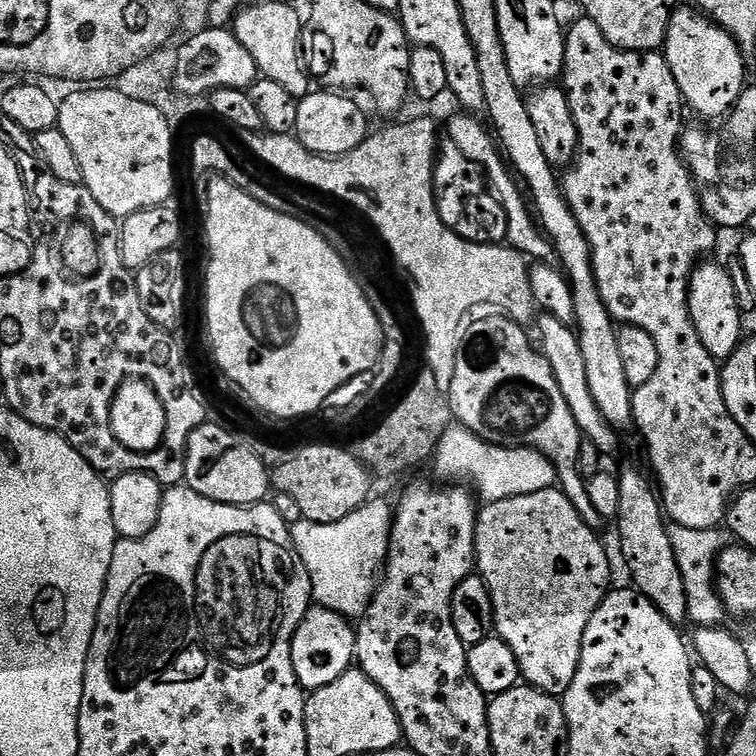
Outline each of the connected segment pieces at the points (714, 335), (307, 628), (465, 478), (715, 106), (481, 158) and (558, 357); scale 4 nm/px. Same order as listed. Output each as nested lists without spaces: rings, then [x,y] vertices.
[[[708,263],[697,264],[692,277],[688,279],[688,309],[694,330],[698,330],[698,338],[702,338],[702,346],[706,346],[706,350],[716,361],[723,362],[730,358],[730,354],[734,354],[745,332],[740,325],[742,313],[738,294],[735,293],[734,282],[731,281],[727,267],[723,263]]]
[[[309,607],[292,639],[294,674],[301,688],[315,690],[330,686],[330,682],[353,667],[356,658],[356,628],[348,624],[351,624],[349,617],[339,616],[334,610]]]
[[[450,426],[442,434],[434,453],[435,464],[437,474],[444,479],[441,481],[456,486],[472,484],[471,491],[490,504],[522,494],[534,494],[557,483],[556,468],[542,453],[529,448],[499,448],[459,426]]]
[[[687,6],[677,7],[672,13],[662,55],[674,82],[678,82],[681,101],[688,104],[704,120],[720,120],[731,113],[744,92],[745,55],[740,51],[735,38],[725,28],[720,28],[702,12]]]
[[[459,114],[454,117],[448,126],[448,138],[454,142],[462,150],[462,154],[470,161],[474,161],[477,165],[482,166],[485,173],[492,179],[492,186],[498,195],[500,206],[506,212],[507,218],[507,236],[506,242],[509,247],[515,249],[516,252],[522,253],[526,258],[536,262],[546,262],[555,257],[552,244],[549,243],[547,237],[543,236],[539,225],[536,223],[535,217],[529,208],[527,199],[515,180],[515,177],[508,169],[507,163],[493,138],[489,129],[479,120],[470,114]]]
[[[537,315],[534,329],[540,335],[538,350],[550,362],[550,370],[554,370],[554,382],[558,382],[558,390],[562,390],[562,398],[566,398],[566,406],[570,406],[570,414],[574,414],[574,422],[578,422],[578,430],[584,440],[594,442],[601,454],[608,454],[619,446],[617,429],[610,427],[606,418],[602,418],[602,410],[594,406],[594,398],[590,395],[590,386],[586,383],[586,361],[582,359],[580,337],[573,325],[558,322],[553,316]]]

